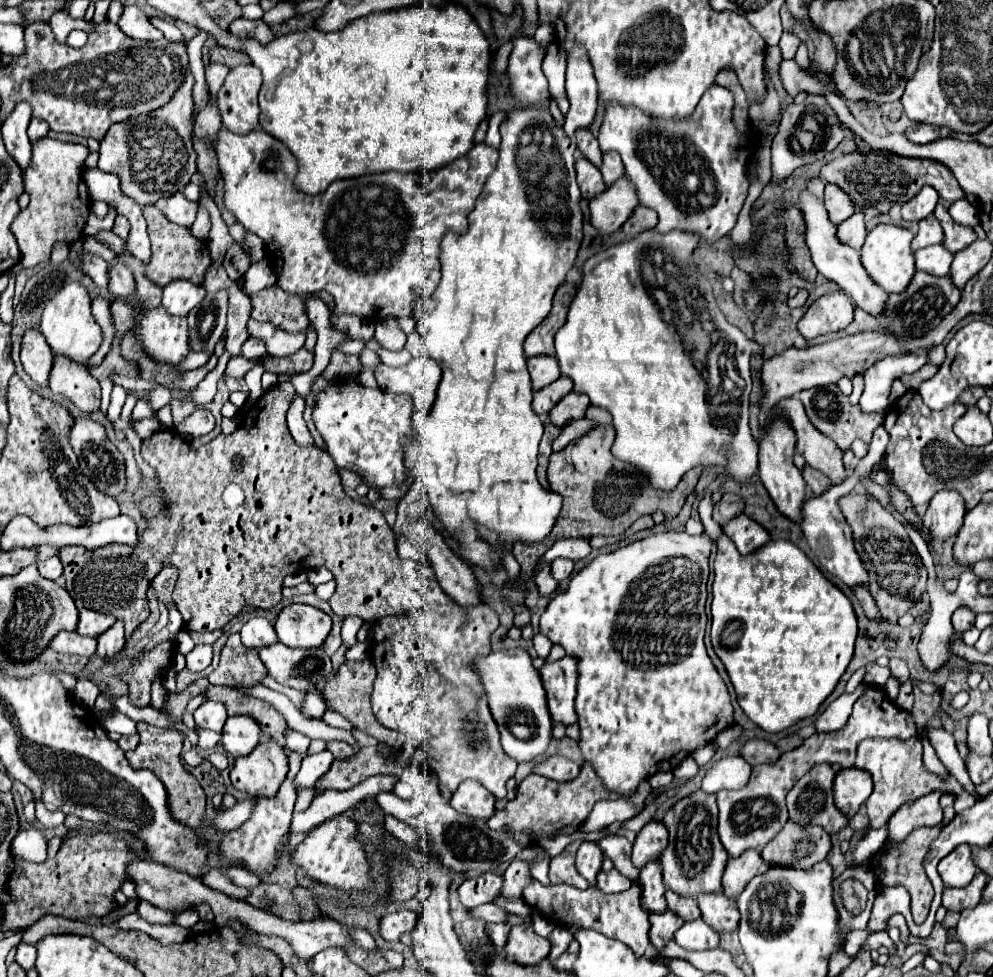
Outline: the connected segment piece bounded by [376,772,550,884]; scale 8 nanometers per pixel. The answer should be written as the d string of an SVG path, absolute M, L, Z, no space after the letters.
M425 772L425 783L427 790L418 792L412 800L400 800L396 794L392 792L380 792L376 796L378 806L384 810L384 814L394 816L402 822L406 822L408 826L412 826L418 834L430 836L434 846L438 848L438 860L446 866L446 868L454 868L456 872L468 872L468 870L496 870L502 862L512 862L512 860L532 860L532 876L542 882L548 884L548 858L540 858L538 852L532 846L520 846L516 844L512 838L508 838L502 832L490 830L488 824L484 820L472 820L466 814L456 812L442 796L438 790L438 778L433 772Z

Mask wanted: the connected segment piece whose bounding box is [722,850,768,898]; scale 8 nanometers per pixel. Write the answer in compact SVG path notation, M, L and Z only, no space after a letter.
M746 850L742 856L738 858L730 858L726 864L726 872L722 878L722 886L724 886L724 894L728 898L738 898L742 894L742 888L746 888L746 884L766 872L768 866L764 864L760 852L756 850Z

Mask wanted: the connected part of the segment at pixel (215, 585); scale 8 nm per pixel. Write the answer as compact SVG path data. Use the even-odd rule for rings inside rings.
M276 384L252 406L244 408L240 428L234 434L220 434L200 448L186 444L178 432L170 430L154 432L150 438L146 438L142 442L142 458L158 472L166 506L160 510L160 504L154 496L140 504L140 510L148 518L148 530L140 534L134 548L124 544L108 544L96 550L82 546L60 548L64 586L70 596L76 602L80 596L84 608L112 614L114 618L122 620L126 634L132 634L148 616L148 600L144 598L150 580L162 570L164 564L176 564L180 574L174 602L182 612L184 626L194 632L212 632L228 624L246 604L264 610L274 608L282 600L280 592L282 580L286 576L324 566L334 574L338 584L336 594L330 600L330 606L336 614L354 614L366 622L374 622L390 614L402 614L404 608L400 592L404 590L404 580L398 566L396 536L376 506L352 500L342 490L336 464L330 460L326 450L318 448L316 444L298 446L290 436L286 426L286 410L290 406L292 392L294 390L290 384ZM236 454L244 458L242 470L232 468L232 458Z

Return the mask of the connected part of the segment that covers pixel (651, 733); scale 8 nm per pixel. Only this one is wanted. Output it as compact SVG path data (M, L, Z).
M658 532L644 540L622 546L614 552L596 556L588 566L584 566L568 584L568 588L550 600L548 608L540 618L540 632L552 642L562 644L566 654L578 658L578 694L576 694L576 714L580 726L578 748L586 764L592 764L598 778L606 784L610 792L620 796L630 796L640 782L648 780L656 772L672 772L684 758L688 758L698 746L710 744L724 728L734 724L734 708L730 700L728 686L706 654L704 630L706 630L706 582L708 582L708 556L712 548L712 538L708 534L688 536L686 532Z

